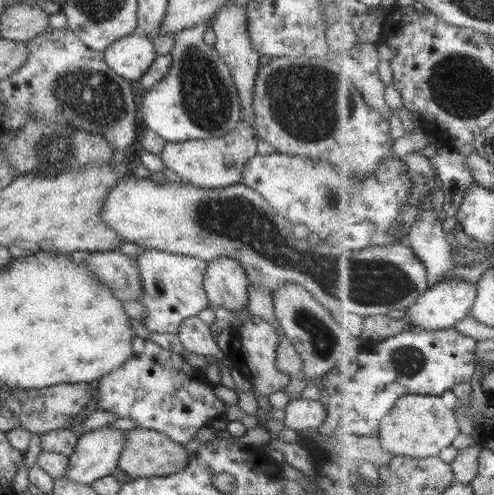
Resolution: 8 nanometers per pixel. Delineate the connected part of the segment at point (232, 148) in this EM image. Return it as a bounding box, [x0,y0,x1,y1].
[158,121,257,189]

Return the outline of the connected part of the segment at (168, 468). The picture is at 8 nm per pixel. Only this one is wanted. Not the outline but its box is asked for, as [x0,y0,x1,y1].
[118,427,189,478]

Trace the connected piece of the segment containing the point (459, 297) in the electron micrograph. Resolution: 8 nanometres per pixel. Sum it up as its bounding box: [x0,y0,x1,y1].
[405,276,477,332]

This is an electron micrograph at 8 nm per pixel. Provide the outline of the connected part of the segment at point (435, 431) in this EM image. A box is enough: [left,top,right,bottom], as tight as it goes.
[380,394,459,458]

